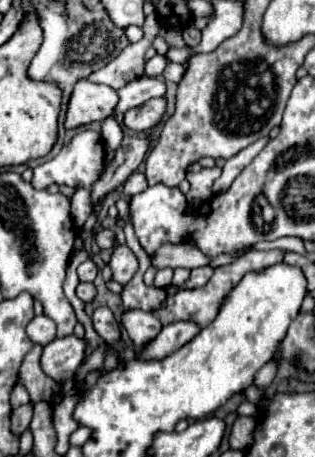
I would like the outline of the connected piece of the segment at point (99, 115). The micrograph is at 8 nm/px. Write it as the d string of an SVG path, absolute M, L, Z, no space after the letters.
M80 80L72 90L64 128L78 128L90 122L102 122L110 116L110 112L114 112L114 104L118 104L118 94L114 88Z

